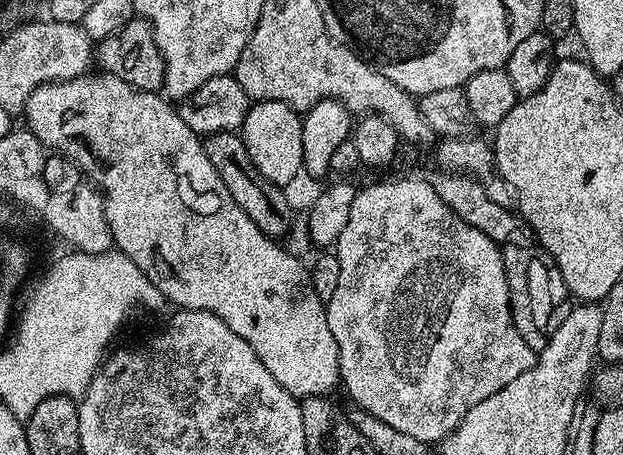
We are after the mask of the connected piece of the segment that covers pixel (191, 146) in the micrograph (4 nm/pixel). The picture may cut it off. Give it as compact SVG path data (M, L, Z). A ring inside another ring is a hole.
M95 73L82 78L70 78L64 82L48 82L46 86L38 86L27 101L26 129L32 130L37 140L41 140L48 151L62 154L68 162L79 167L84 175L94 183L99 193L103 195L105 220L109 224L114 249L120 254L129 256L129 260L133 260L133 264L137 264L137 268L141 268L143 275L163 293L164 299L168 303L172 302L172 307L184 310L204 310L225 320L225 324L229 324L229 328L233 328L233 332L237 332L237 336L241 336L241 340L245 340L245 344L249 344L249 348L257 352L261 364L265 364L265 368L273 372L273 380L277 380L281 388L285 388L296 398L302 400L330 395L332 393L330 390L334 386L338 387L341 382L337 340L333 340L333 332L329 332L327 307L313 288L310 269L306 265L302 266L285 247L279 246L283 244L274 238L268 238L264 230L257 228L257 224L253 224L253 220L245 216L237 200L229 196L229 188L225 188L217 168L209 164L209 156L205 156L203 138L195 134L193 128L189 128L189 124L185 124L178 109L162 93L153 90L138 90L125 84L125 80L117 80L117 76L112 74Z

